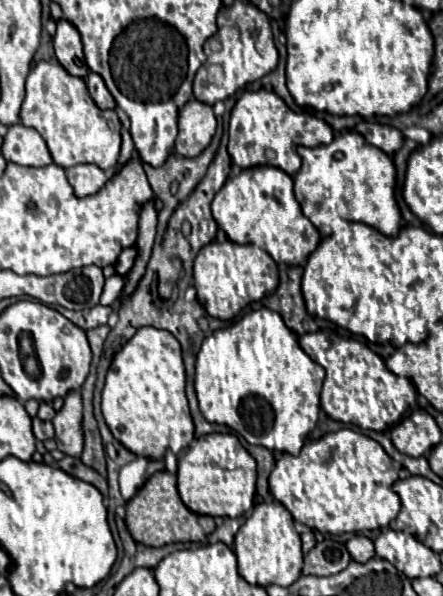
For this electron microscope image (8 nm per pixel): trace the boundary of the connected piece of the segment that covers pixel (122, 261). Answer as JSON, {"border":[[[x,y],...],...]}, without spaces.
{"border":[[[134,245],[134,247],[124,249],[124,251],[122,251],[122,255],[118,257],[118,263],[116,263],[116,273],[120,273],[120,275],[128,275],[128,271],[130,271],[130,269],[132,269],[132,265],[134,265],[136,253],[138,253],[136,245]]]}

